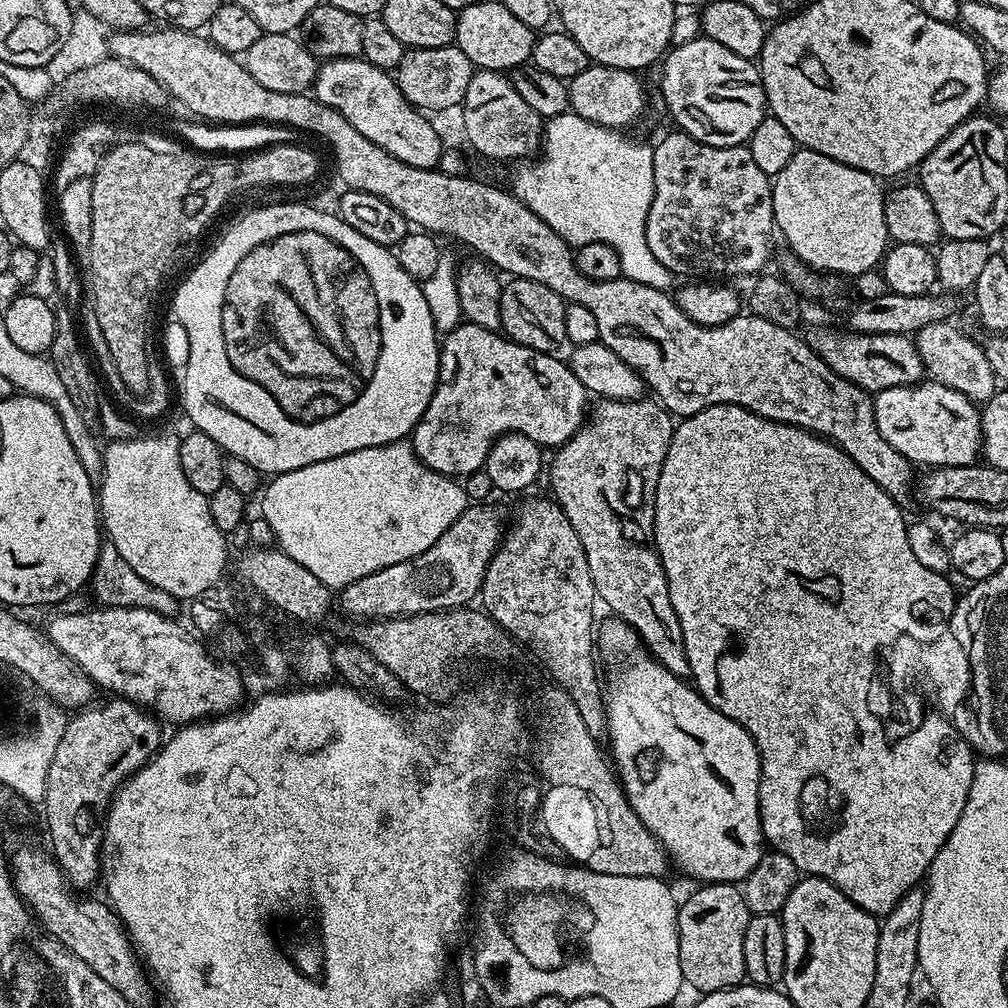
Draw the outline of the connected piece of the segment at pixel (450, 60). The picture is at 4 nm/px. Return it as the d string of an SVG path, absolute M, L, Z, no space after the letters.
M455 43L429 48L405 47L402 62L398 62L394 70L394 79L401 97L407 103L433 114L432 112L444 112L447 108L459 109L463 105L473 71L470 58L466 58L466 54L462 54Z

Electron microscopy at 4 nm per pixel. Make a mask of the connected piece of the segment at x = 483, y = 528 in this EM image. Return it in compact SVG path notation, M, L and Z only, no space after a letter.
M492 502L473 503L430 550L422 550L422 554L395 566L374 570L374 574L339 589L338 608L349 616L349 621L371 622L471 605L479 597L483 576L505 531L506 520Z

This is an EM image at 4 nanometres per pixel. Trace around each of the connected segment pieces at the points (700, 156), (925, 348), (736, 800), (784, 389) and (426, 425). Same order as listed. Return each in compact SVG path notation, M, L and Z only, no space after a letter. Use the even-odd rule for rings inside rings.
M672 130L669 136L660 140L660 145L652 148L654 154L654 198L650 202L650 214L646 218L646 246L650 246L650 254L666 266L673 277L688 276L684 278L728 278L724 276L750 276L765 271L764 263L772 252L772 232L774 236L774 221L772 218L772 180L754 162L754 154L750 154L747 146L706 146L698 142L693 136L687 136L682 131Z
M951 321L930 323L915 333L916 349L925 373L937 384L965 394L975 404L983 404L998 390L998 381L981 345L956 328Z
M608 618L608 621L605 622L604 625L599 625L598 631L594 636L594 644L598 649L599 659L602 661L604 659L604 664L608 667L608 682L606 678L606 691L603 693L604 703L607 709L607 727L606 732L607 735L612 735L612 752L610 751L610 760L614 765L614 771L620 781L621 788L624 789L624 793L626 794L626 798L630 802L630 806L634 806L634 814L638 814L638 818L642 818L642 822L646 826L646 830L650 830L650 834L654 834L658 838L658 842L660 845L667 850L668 859L671 861L673 865L676 864L681 868L682 871L685 872L686 875L689 876L692 880L700 880L696 882L703 882L704 884L734 884L739 885L743 880L745 880L750 874L750 870L754 870L754 866L758 866L759 857L763 856L766 851L766 841L764 838L763 832L758 830L758 791L760 789L760 755L758 754L758 750L756 749L756 744L750 738L750 734L740 725L737 720L729 720L726 718L724 714L718 711L714 706L710 706L706 703L703 696L700 695L699 692L696 691L695 687L687 679L675 676L674 674L670 674L670 670L666 670L666 666L662 666L659 662L656 661L654 657L652 657L652 653L648 651L647 648L644 647L640 642L640 637L636 635L634 629L624 620L619 618Z
M172 26L161 28L164 28L161 32L113 31L106 40L107 51L115 59L152 75L171 99L173 96L178 103L185 104L192 111L189 113L201 121L215 122L217 125L284 125L301 133L321 136L332 147L336 168L351 191L378 194L382 202L390 202L398 214L406 217L409 225L436 238L453 236L456 240L465 240L476 251L473 253L477 257L483 258L501 273L512 272L508 274L537 280L550 286L550 290L554 290L554 294L561 296L565 302L586 306L586 310L590 310L598 321L599 341L618 354L626 366L633 368L644 380L647 391L673 417L693 416L715 404L737 404L767 420L804 428L815 436L823 436L825 440L837 444L854 463L866 470L866 474L870 474L870 478L874 478L874 482L878 482L878 486L882 486L882 490L886 490L886 494L898 502L903 501L903 496L908 492L908 483L912 480L914 465L911 460L898 454L898 450L894 450L894 446L890 446L882 434L878 434L873 397L846 378L834 374L834 370L820 360L810 345L795 336L797 333L793 329L776 326L766 318L751 314L735 316L725 324L699 324L690 319L663 288L623 278L610 282L586 278L578 270L570 245L554 234L554 230L550 230L550 226L546 226L546 222L542 222L542 218L538 218L538 214L534 214L534 210L527 208L511 191L504 189L503 192L492 184L471 180L468 174L451 176L436 168L410 166L394 158L394 154L382 150L382 146L370 142L370 138L362 138L362 134L358 134L358 130L354 130L354 126L350 126L350 122L346 122L338 110L326 106L315 95L268 90L251 76L237 57L215 48L212 41L203 35Z
M461 322L443 337L436 389L430 398L430 406L426 406L410 437L416 457L438 474L465 478L472 472L483 469L494 442L507 432L526 434L526 438L541 446L566 443L586 419L590 393L582 382L578 382L569 365L563 359L560 361L560 358L551 352L539 352L515 344L500 332L491 332L477 324Z

